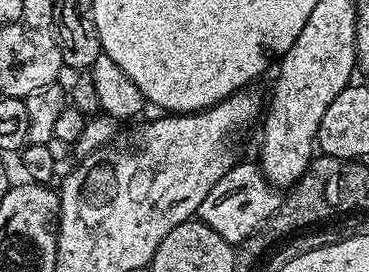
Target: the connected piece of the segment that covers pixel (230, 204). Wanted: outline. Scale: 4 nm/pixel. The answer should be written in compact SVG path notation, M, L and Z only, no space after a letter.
M237 161L224 173L222 180L218 180L218 184L214 184L214 188L210 188L210 192L206 192L206 196L202 196L198 218L210 228L214 228L214 232L218 232L218 236L222 236L222 240L237 244L250 236L268 217L275 213L281 201L281 191L266 180L255 161Z

